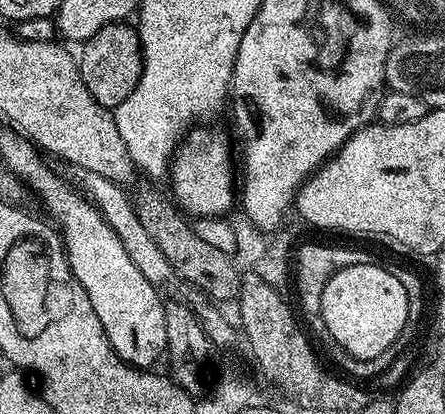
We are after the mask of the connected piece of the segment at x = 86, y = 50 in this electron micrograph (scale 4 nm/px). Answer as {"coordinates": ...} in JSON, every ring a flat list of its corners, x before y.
{"coordinates":[[125,21,113,22,96,36,92,36,87,42,81,43,82,54,77,55,80,76,91,93,100,105,113,108,120,105,136,88,136,84,142,75,142,45,138,39,138,31,133,25]]}

